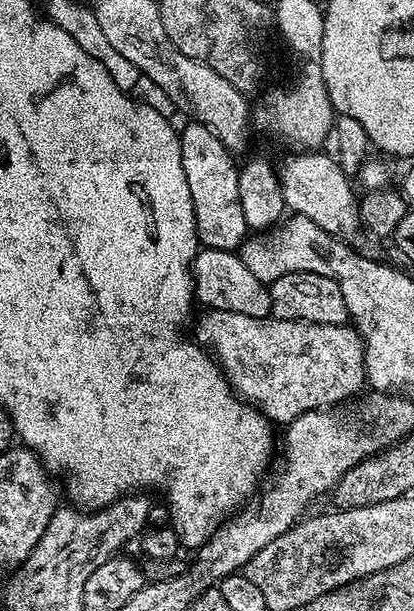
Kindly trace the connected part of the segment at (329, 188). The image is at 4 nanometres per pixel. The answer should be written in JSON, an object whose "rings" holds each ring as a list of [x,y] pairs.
{"rings":[[[291,152],[291,155],[283,162],[283,167],[277,170],[277,181],[283,193],[284,207],[292,215],[301,214],[313,220],[313,224],[321,227],[326,234],[332,234],[335,238],[341,238],[344,242],[351,244],[356,240],[361,223],[359,220],[359,198],[355,190],[351,187],[348,171],[339,165],[334,157],[331,158],[324,152]]]}

